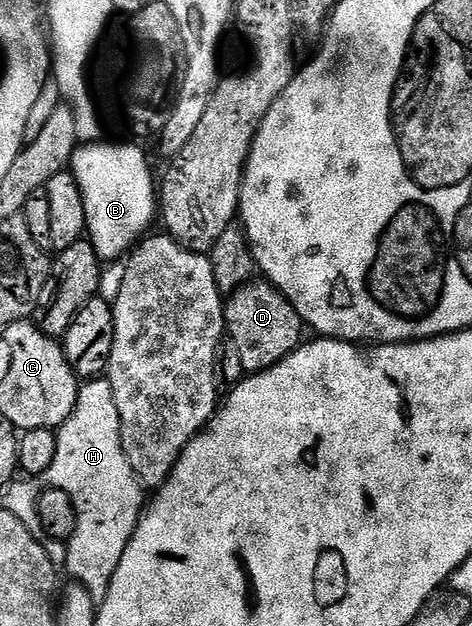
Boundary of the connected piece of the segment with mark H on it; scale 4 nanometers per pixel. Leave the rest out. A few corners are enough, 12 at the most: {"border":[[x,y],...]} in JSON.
{"border":[[107,377],[42,479],[78,513],[73,580],[100,604],[146,506]]}

